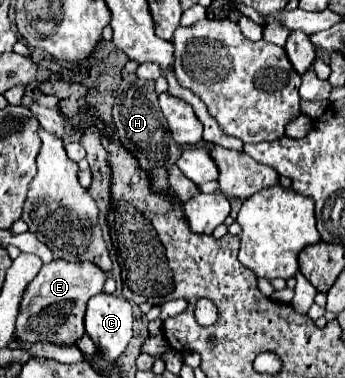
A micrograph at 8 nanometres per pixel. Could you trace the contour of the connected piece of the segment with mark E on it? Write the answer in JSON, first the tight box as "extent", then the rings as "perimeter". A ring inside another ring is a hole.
{"extent":[16,260,108,344],"perimeter":[[[52,260],[42,266],[38,276],[26,288],[18,318],[16,318],[16,342],[52,342],[52,344],[76,344],[84,336],[82,318],[86,314],[88,300],[102,292],[108,272],[102,272],[96,264],[90,262],[66,262]]]}

